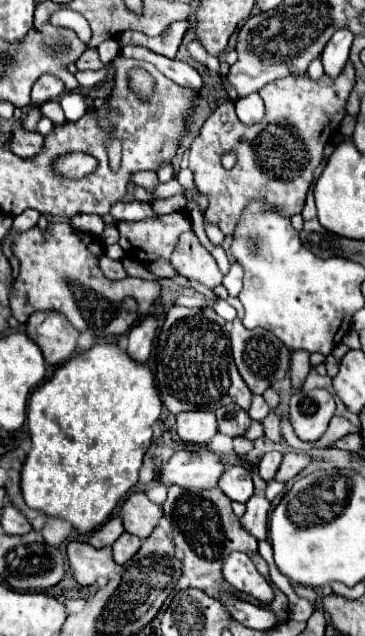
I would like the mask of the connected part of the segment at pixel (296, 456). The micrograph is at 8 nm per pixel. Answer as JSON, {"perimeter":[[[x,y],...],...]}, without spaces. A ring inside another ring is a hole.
{"perimeter":[[[295,452],[287,453],[287,456],[285,456],[283,462],[281,462],[281,468],[279,468],[275,480],[279,482],[279,480],[291,480],[291,478],[295,478],[310,462],[311,458],[307,455]]]}

